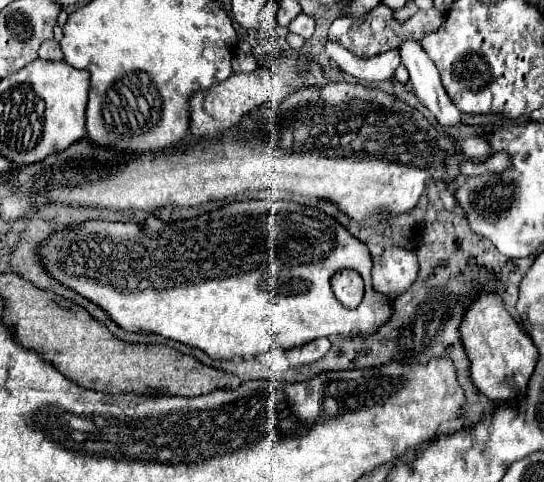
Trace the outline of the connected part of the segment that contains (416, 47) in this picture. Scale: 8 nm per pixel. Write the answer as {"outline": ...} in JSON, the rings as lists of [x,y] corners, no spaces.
{"outline":[[[409,37],[401,43],[399,49],[401,49],[401,61],[407,67],[409,79],[415,87],[415,95],[431,111],[431,115],[437,119],[441,127],[445,129],[457,127],[463,121],[461,111],[453,105],[449,95],[445,93],[439,79],[439,71],[423,51],[421,41]]]}

